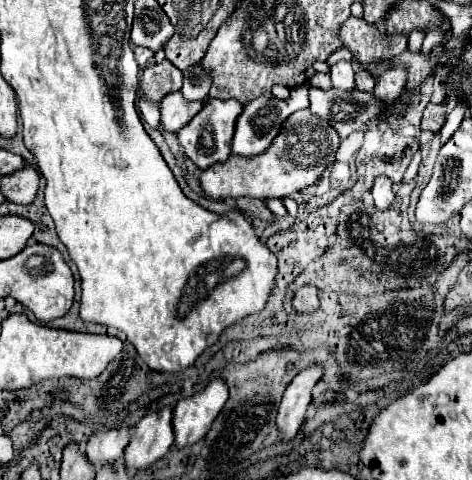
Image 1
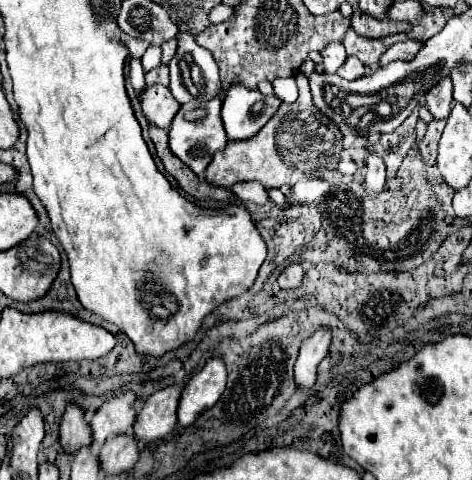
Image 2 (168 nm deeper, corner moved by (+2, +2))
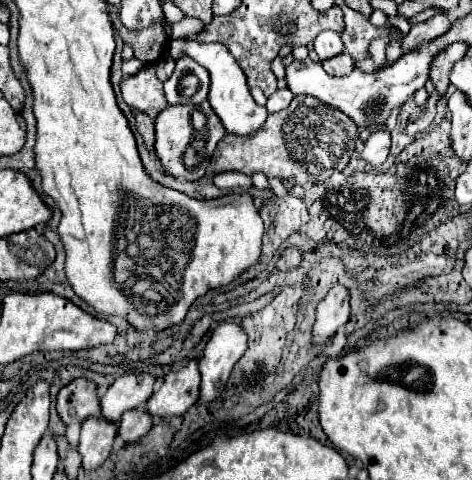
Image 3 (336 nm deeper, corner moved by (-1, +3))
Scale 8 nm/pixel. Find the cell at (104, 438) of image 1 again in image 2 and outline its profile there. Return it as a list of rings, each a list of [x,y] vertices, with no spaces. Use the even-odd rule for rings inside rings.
[[[126,391],[110,397],[90,419],[90,429],[94,437],[94,445],[102,447],[108,437],[130,435],[136,419],[136,395]]]

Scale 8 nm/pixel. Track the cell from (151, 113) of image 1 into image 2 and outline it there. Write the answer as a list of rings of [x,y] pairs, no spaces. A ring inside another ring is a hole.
[[[130,59],[130,83],[132,83],[132,87],[136,89],[138,95],[142,95],[142,91],[146,89],[144,69],[142,69],[142,65],[140,65],[138,59]]]

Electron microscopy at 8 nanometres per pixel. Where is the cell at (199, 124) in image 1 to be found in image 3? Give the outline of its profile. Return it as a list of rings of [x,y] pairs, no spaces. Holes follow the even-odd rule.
[[[201,102],[197,106],[167,106],[159,116],[155,118],[155,154],[161,164],[161,172],[165,176],[177,178],[177,180],[189,180],[195,182],[205,176],[209,160],[213,156],[213,150],[217,142],[223,138],[225,128],[221,120],[211,110],[209,102]],[[191,108],[197,108],[205,116],[205,124],[201,128],[195,128],[191,122]]]

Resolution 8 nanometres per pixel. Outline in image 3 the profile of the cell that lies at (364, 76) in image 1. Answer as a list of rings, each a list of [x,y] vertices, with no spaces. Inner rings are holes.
[[[343,52],[341,56],[333,56],[331,60],[323,60],[321,66],[331,76],[347,76],[353,72],[353,60],[347,52]]]

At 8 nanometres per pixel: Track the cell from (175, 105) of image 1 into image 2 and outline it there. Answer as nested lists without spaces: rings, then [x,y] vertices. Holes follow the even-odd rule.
[[[152,85],[144,89],[142,113],[150,123],[166,129],[172,123],[172,117],[176,117],[176,109],[180,109],[180,103],[172,97],[168,87]]]

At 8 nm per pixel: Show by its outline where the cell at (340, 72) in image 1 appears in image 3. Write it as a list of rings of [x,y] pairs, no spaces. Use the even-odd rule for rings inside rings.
[[[331,30],[319,32],[319,36],[315,38],[313,46],[315,46],[315,52],[319,54],[319,60],[327,60],[327,58],[337,56],[337,54],[343,52],[341,36],[337,32],[331,32]]]

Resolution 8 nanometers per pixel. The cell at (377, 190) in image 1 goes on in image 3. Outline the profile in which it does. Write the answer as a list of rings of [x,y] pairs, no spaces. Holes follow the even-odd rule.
[[[381,128],[381,130],[375,130],[367,140],[365,140],[365,148],[363,148],[363,158],[373,164],[375,168],[381,166],[389,154],[389,146],[391,146],[391,134],[389,130]]]

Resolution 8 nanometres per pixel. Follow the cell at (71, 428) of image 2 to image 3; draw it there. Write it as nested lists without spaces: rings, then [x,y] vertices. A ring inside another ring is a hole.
[[[75,378],[57,396],[57,412],[65,424],[83,422],[87,416],[99,418],[99,404],[97,384],[87,378]]]

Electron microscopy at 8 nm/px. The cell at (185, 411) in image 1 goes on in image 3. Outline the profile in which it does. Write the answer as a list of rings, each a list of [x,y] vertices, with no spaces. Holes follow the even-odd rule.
[[[223,322],[213,330],[199,362],[203,378],[199,398],[201,404],[215,400],[223,392],[227,376],[231,374],[235,362],[243,356],[243,350],[247,350],[247,334],[237,324]]]

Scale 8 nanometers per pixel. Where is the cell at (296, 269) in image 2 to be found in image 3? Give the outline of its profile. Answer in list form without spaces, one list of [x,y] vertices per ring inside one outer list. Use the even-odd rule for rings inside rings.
[[[287,248],[287,250],[283,250],[283,254],[277,260],[277,268],[279,270],[293,270],[299,266],[299,262],[301,262],[301,252],[297,248]]]

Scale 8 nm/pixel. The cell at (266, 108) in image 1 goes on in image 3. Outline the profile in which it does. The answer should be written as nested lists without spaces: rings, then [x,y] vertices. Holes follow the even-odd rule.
[[[187,36],[187,38],[173,40],[171,46],[169,46],[169,54],[175,60],[181,58],[181,54],[183,54],[183,56],[195,60],[197,64],[201,64],[203,68],[207,68],[207,72],[211,76],[211,88],[209,88],[207,100],[209,100],[213,112],[219,116],[219,120],[221,120],[221,124],[225,126],[227,132],[231,132],[231,134],[251,134],[267,120],[267,110],[263,106],[255,104],[255,100],[249,94],[249,86],[247,86],[243,70],[239,68],[239,64],[235,62],[231,52],[223,44],[203,44],[197,38]]]

